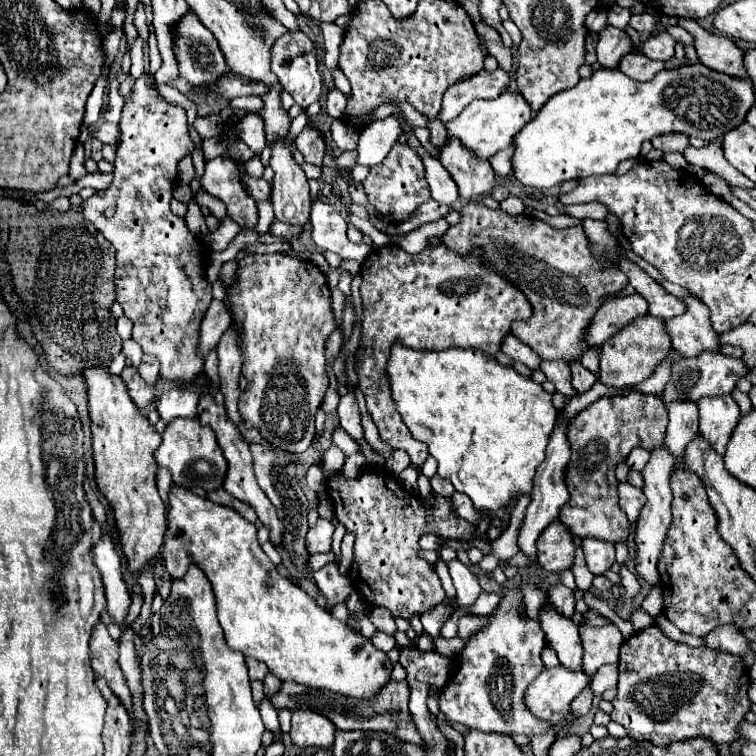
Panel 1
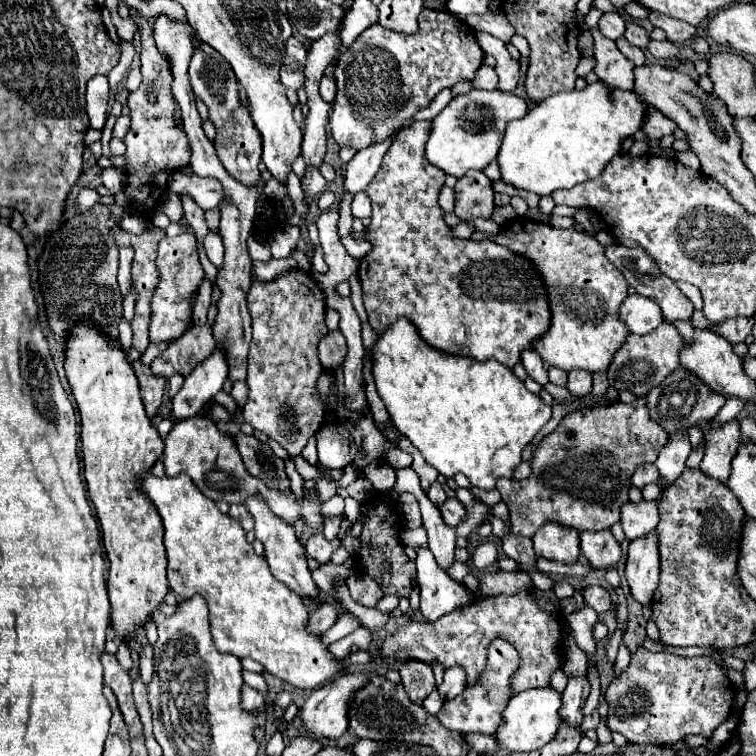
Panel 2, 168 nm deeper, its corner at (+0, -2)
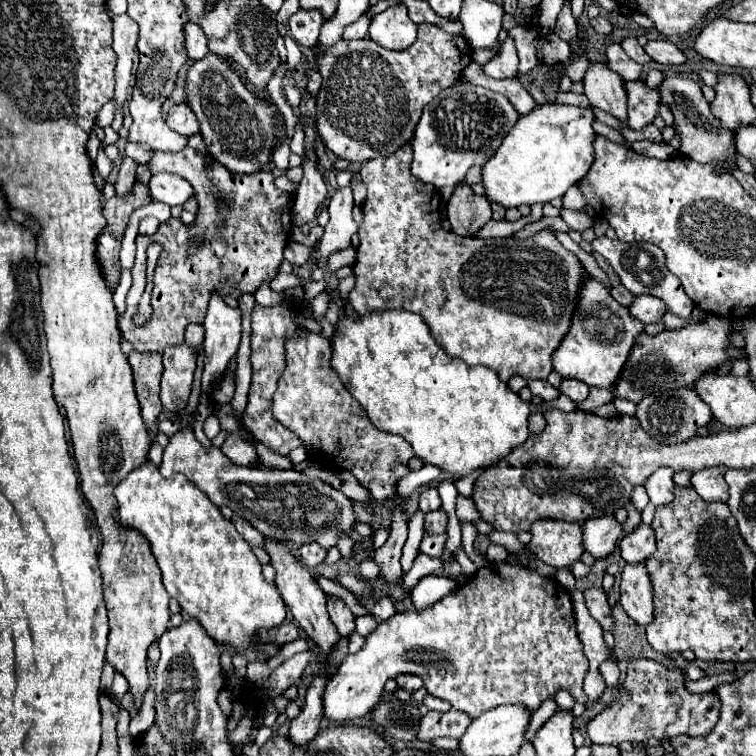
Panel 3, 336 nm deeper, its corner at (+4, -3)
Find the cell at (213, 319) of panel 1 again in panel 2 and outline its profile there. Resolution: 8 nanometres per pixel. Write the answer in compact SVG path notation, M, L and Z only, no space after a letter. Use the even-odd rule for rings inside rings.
M191 326L179 340L173 340L173 348L167 348L153 360L151 368L159 376L187 376L215 350L215 346L211 326Z

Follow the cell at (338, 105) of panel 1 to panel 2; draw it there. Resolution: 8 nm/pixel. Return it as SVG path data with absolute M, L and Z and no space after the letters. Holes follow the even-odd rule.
M323 76L323 80L321 80L321 96L323 96L325 102L333 104L333 100L335 100L335 80L331 76Z

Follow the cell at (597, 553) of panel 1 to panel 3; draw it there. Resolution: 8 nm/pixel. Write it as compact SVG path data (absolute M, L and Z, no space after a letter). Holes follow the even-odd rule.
M595 517L583 523L583 547L595 559L607 559L621 537L621 527L615 517Z

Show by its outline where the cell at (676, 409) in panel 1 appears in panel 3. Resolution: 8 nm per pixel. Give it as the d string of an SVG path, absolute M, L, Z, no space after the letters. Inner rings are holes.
M659 467L645 481L645 489L647 489L647 495L653 505L659 507L659 505L667 505L673 501L673 489L675 489L673 475L675 475L675 471L671 467Z

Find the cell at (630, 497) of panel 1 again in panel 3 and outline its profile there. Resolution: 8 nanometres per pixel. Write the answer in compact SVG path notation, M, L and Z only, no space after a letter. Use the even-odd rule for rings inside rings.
M639 523L631 533L627 533L621 541L621 557L627 563L645 561L655 551L655 531L651 525Z

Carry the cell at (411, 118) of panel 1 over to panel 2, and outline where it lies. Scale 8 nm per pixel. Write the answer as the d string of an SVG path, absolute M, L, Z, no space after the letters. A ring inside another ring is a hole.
M471 90L459 94L435 116L425 146L425 158L455 178L461 178L467 170L483 170L497 158L507 122L523 118L525 114L527 104L515 94L503 94L501 90Z

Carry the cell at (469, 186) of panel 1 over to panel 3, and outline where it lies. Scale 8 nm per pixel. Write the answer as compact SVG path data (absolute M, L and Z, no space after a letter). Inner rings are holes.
M461 183L447 203L447 217L457 235L471 237L491 219L491 207L485 197L473 193L471 185Z

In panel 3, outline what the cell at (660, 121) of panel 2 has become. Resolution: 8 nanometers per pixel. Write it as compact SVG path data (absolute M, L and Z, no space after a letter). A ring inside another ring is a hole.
M627 81L625 87L629 93L627 125L631 129L643 129L659 115L659 97L641 81Z

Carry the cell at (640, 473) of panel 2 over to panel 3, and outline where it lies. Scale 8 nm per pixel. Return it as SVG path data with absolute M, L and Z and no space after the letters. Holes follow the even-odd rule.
M637 485L637 487L633 489L631 501L633 501L633 505L635 505L639 511L643 511L643 507L649 503L649 497L647 497L647 493L645 493L645 487L643 487L643 485Z

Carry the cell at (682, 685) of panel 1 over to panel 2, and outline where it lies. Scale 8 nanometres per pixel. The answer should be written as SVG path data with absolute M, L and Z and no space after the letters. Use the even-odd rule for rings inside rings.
M637 648L625 672L605 692L609 704L607 728L623 734L631 744L677 744L689 734L709 738L727 720L733 704L733 688L727 676L709 656L683 658L665 652Z

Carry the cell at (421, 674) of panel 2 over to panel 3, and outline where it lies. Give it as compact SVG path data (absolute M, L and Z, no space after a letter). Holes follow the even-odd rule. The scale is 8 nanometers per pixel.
M403 673L403 675L399 675L397 677L397 683L399 683L399 687L401 689L407 689L407 691L417 691L419 687L423 687L423 679L421 677L415 677L415 675L411 675L411 673Z

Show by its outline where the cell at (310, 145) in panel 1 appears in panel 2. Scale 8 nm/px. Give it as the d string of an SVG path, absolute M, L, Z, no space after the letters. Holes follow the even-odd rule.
M308 167L307 176L301 180L301 186L303 189L303 202L309 206L318 193L324 191L324 188L327 184L326 180L321 176L317 168Z

